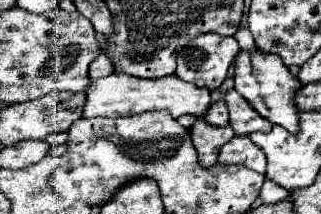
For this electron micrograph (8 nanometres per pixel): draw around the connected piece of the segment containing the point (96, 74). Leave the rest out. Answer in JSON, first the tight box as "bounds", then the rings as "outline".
{"bounds":[89,53,113,81],"outline":[[[105,53],[99,55],[99,59],[95,59],[95,63],[91,63],[89,67],[89,77],[95,81],[95,79],[101,79],[101,77],[107,77],[113,73],[113,63],[109,61],[109,57]]]}

